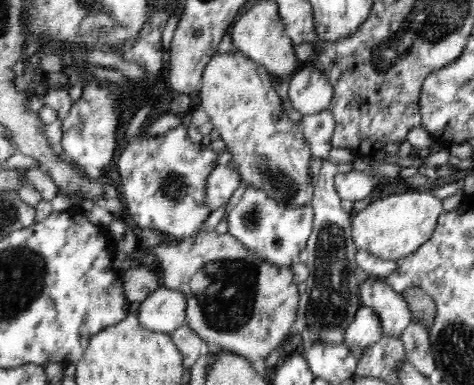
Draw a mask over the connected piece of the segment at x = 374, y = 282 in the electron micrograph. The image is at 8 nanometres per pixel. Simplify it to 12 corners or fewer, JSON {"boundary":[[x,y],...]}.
{"boundary":[[370,276],[361,305],[374,309],[384,335],[400,337],[412,323],[401,293]]}

